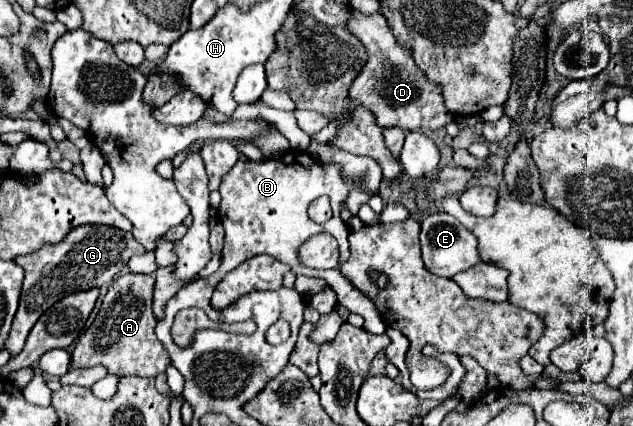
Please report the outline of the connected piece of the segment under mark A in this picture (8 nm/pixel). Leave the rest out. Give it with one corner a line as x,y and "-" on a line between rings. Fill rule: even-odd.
123,274
115,278
115,282
109,286
107,296
103,298
95,322
79,338
75,350
71,352
71,368
91,368
103,364
109,374
141,378
155,378
157,374
165,372
171,360
163,344
155,336
157,320
151,310
153,288
155,278
151,274

